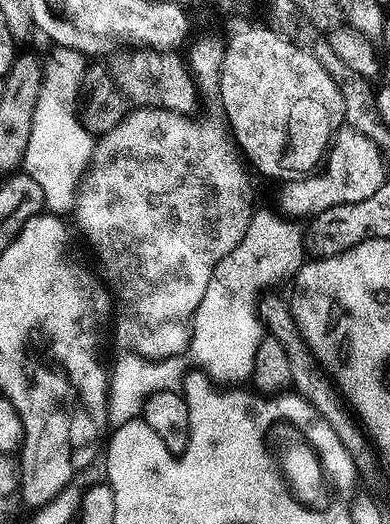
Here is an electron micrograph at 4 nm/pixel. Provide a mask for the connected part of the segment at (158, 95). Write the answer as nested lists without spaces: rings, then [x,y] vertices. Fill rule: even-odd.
[[[131,48],[128,54],[119,54],[109,69],[115,79],[115,87],[121,91],[124,99],[136,107],[157,106],[163,110],[176,110],[190,113],[197,99],[197,87],[188,65],[177,54],[152,48]]]

